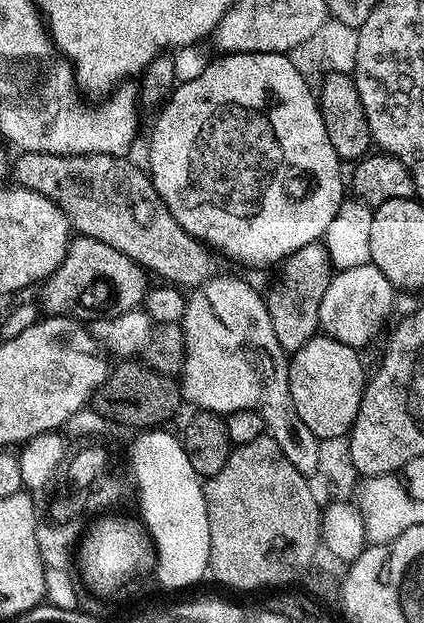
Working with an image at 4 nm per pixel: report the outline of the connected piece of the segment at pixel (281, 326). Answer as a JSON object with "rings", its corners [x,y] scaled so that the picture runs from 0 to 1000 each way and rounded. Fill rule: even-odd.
{"rings":[[[741,387],[700,403],[691,403],[665,421],[667,440],[658,445],[658,472],[646,486],[632,488],[634,512],[644,522],[644,538],[667,560],[670,568],[698,567],[733,541],[755,533],[752,482],[767,474],[767,461],[776,461],[785,443],[785,427],[776,416],[771,395]],[[712,483],[733,483],[733,490],[705,490]]]}

